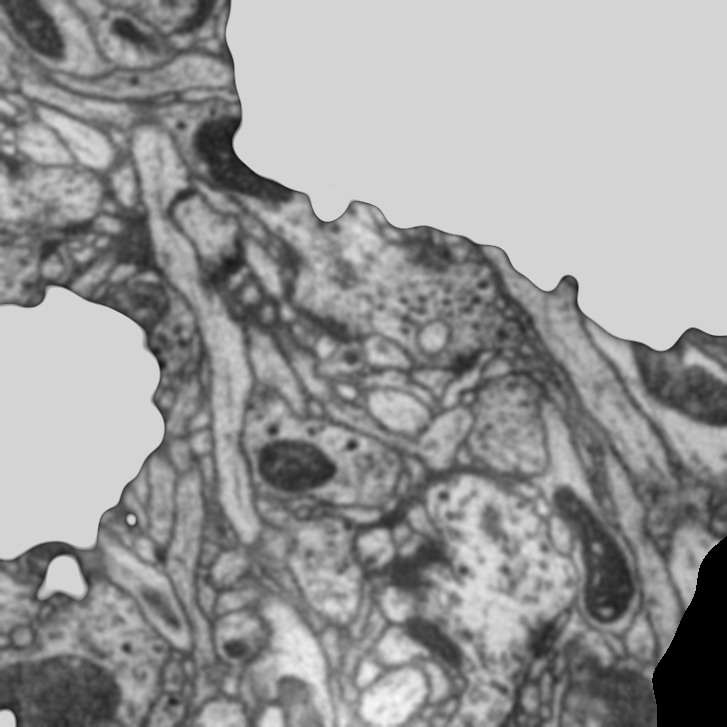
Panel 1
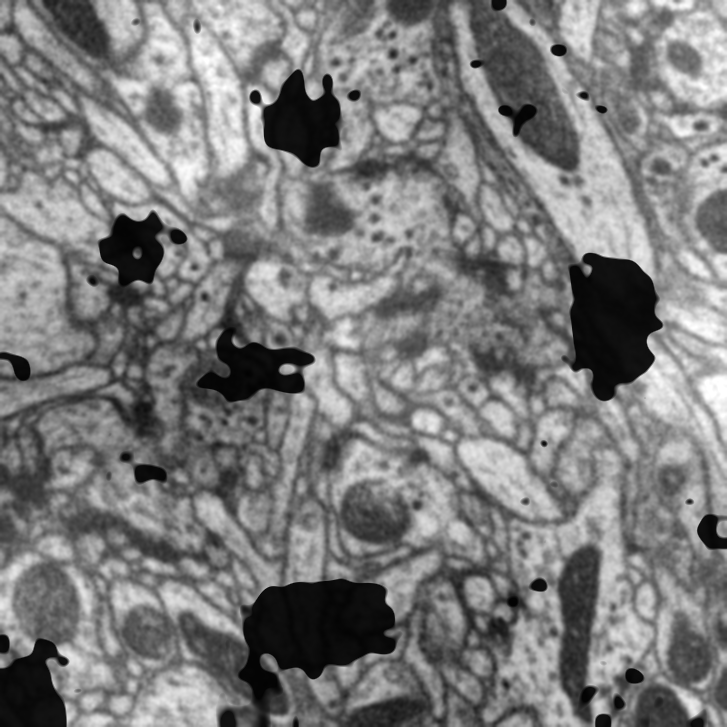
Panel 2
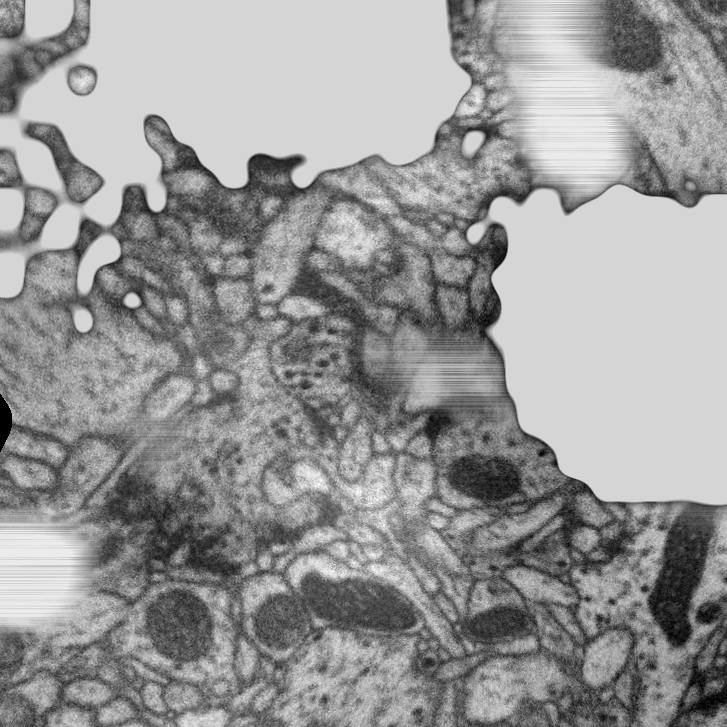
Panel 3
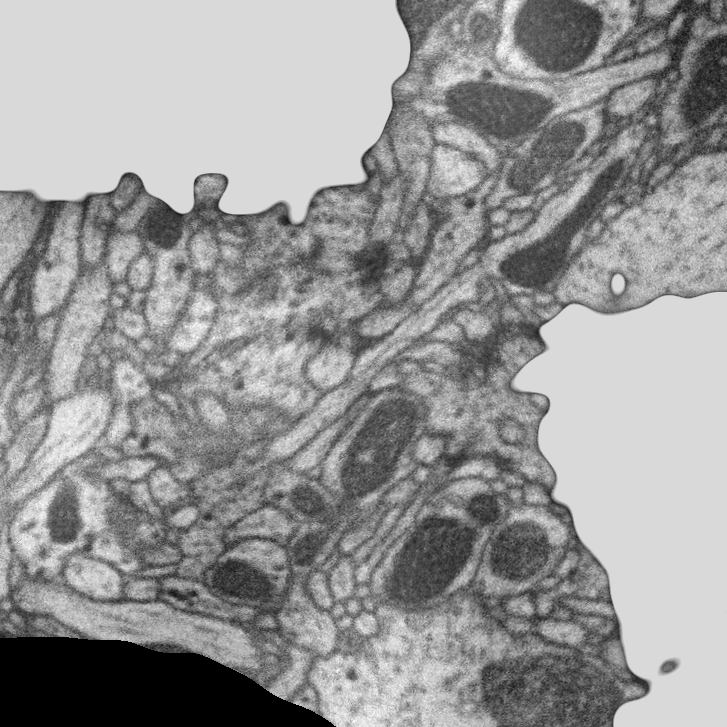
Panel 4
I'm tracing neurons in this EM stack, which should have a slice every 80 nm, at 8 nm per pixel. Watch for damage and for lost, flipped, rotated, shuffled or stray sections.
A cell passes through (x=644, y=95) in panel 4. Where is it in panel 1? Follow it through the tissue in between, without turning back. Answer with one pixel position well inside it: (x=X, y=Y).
(x=36, y=141)

